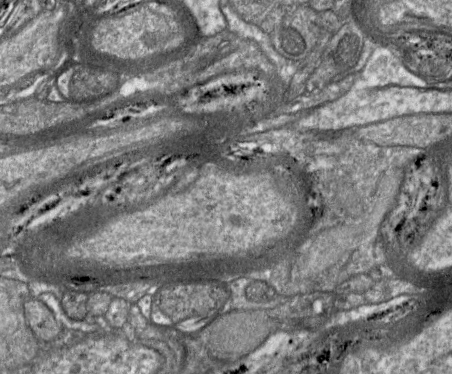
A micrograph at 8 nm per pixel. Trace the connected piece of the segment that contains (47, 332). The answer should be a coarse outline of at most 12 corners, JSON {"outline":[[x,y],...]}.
{"outline":[[30,297],[27,324],[42,345],[63,330],[43,302]]}

